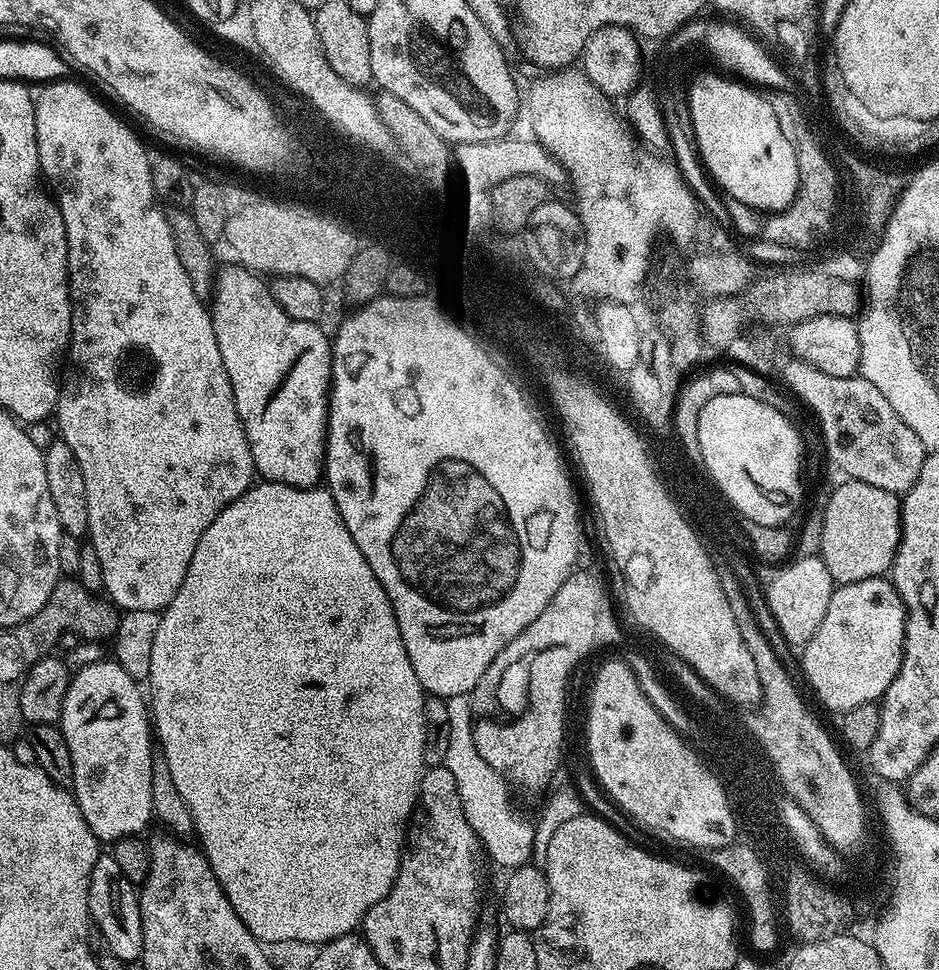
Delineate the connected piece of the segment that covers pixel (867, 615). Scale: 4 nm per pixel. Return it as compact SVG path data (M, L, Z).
M884 576L866 578L862 582L850 582L833 587L830 606L826 606L826 618L822 626L802 648L802 676L808 679L816 696L836 714L843 714L854 706L879 701L885 690L894 682L904 657L904 603L891 579Z

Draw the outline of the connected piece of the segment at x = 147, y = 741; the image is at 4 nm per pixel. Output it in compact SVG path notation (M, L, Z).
M112 658L77 667L68 681L58 726L66 738L66 746L70 746L70 762L74 762L70 791L97 840L115 842L127 836L140 836L143 828L154 820L151 794L154 725L141 685Z

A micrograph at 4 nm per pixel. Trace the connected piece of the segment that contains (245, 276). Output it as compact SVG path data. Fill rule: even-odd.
M231 263L216 273L210 311L252 461L265 481L295 488L317 487L324 476L328 393L332 391L329 333L324 333L319 323L290 318L257 273Z

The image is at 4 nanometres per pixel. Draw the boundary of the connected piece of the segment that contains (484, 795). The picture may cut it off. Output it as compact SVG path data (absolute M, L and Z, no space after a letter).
M468 696L447 697L450 710L450 743L446 745L443 767L454 774L458 782L458 798L462 798L462 810L470 826L481 840L487 857L503 870L520 868L529 863L534 850L534 824L531 819L516 813L516 804L512 801L513 789L498 770L494 770L482 758L474 742L472 726L472 701Z

